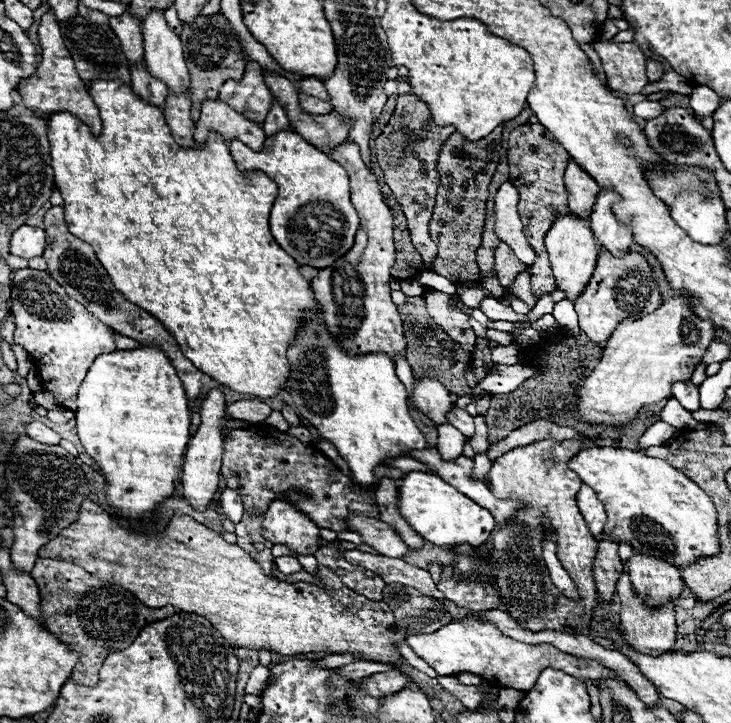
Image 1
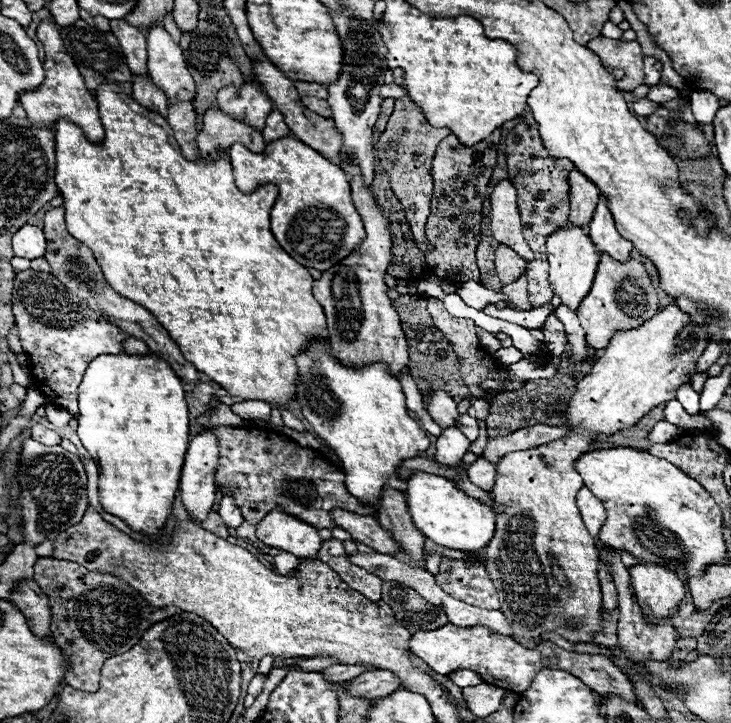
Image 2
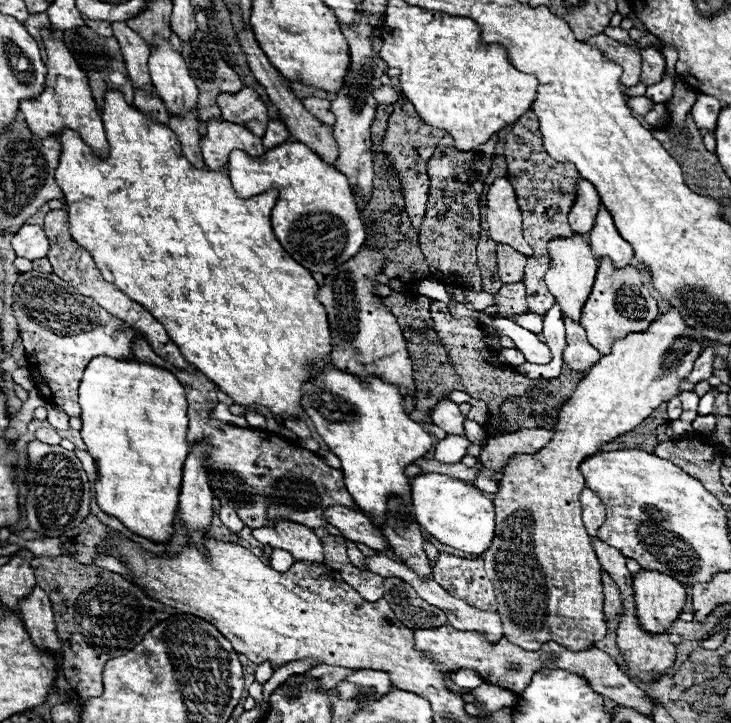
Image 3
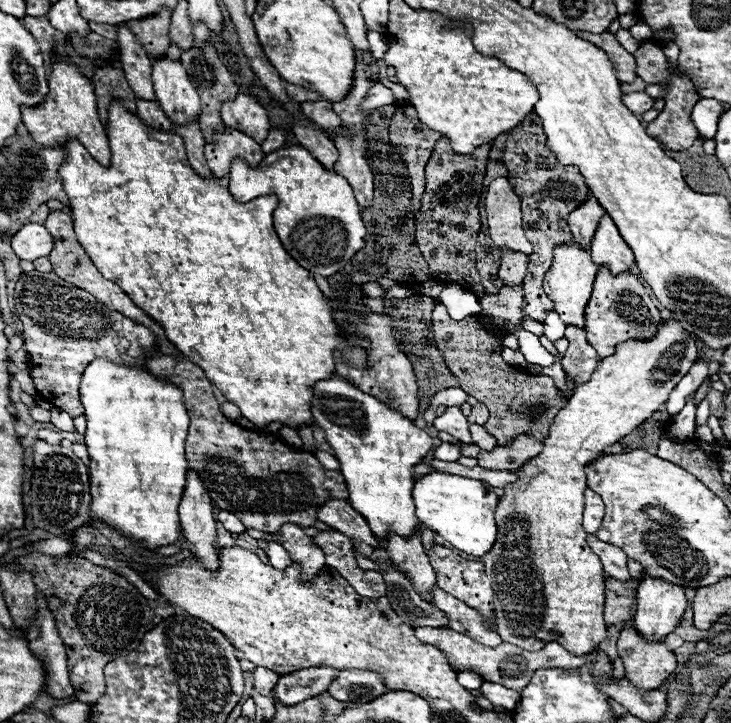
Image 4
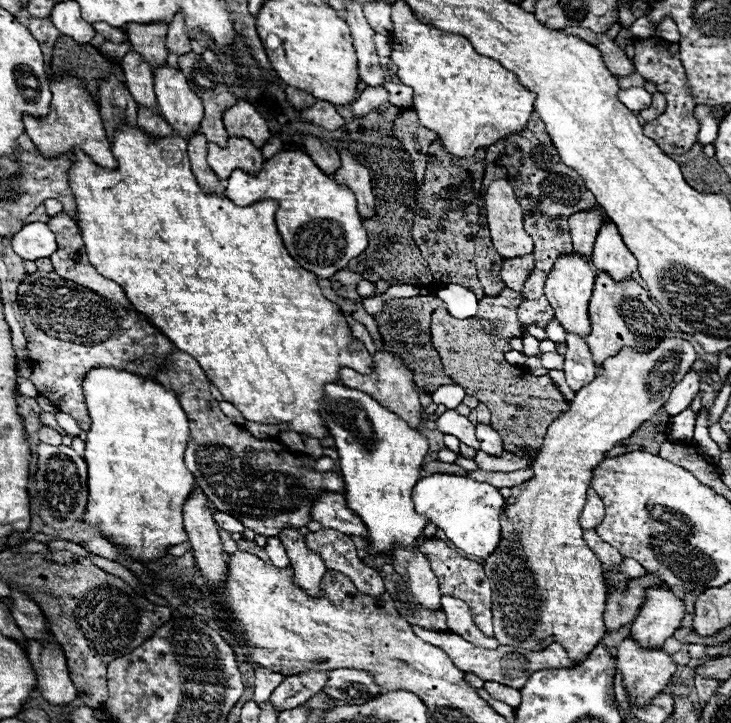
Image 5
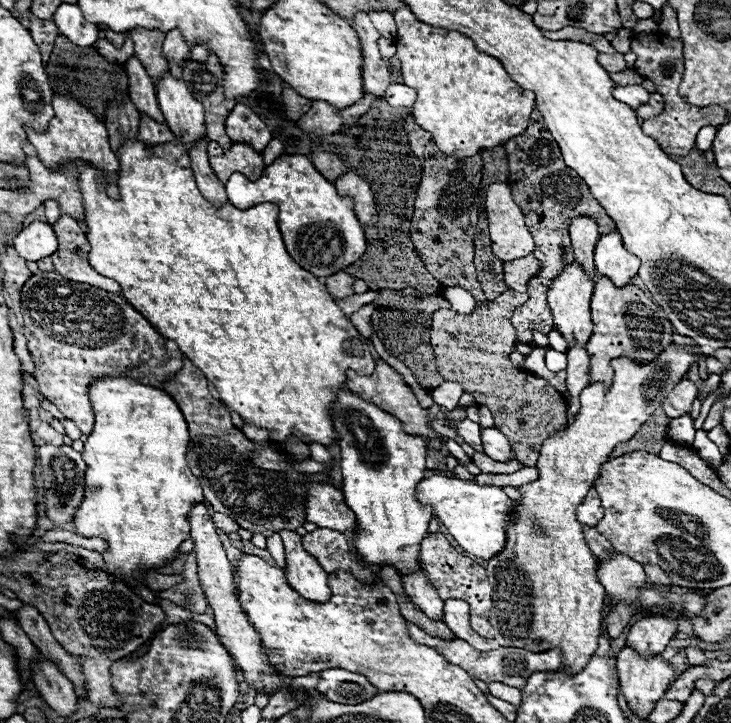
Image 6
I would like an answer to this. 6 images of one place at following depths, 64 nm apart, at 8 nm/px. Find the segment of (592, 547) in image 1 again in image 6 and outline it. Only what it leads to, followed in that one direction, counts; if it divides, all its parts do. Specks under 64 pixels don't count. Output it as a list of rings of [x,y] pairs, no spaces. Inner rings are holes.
[[[678,344],[668,346],[658,360],[648,364],[634,364],[628,358],[616,358],[612,360],[614,368],[614,382],[610,390],[604,390],[602,384],[586,386],[580,394],[580,414],[572,424],[566,426],[566,430],[558,436],[552,436],[544,440],[540,458],[538,458],[538,480],[524,484],[518,488],[522,492],[522,500],[518,500],[518,508],[512,514],[512,522],[506,528],[508,542],[504,550],[488,560],[486,572],[490,584],[494,584],[494,608],[490,610],[490,624],[496,628],[496,640],[500,646],[514,646],[524,648],[528,652],[546,652],[550,648],[562,650],[562,672],[572,676],[586,668],[592,654],[598,648],[598,634],[602,632],[602,616],[604,616],[604,588],[596,578],[596,558],[590,552],[580,522],[576,518],[576,508],[580,500],[588,494],[588,490],[594,486],[600,466],[608,460],[608,454],[616,448],[616,444],[622,444],[624,440],[630,440],[640,426],[652,416],[652,412],[662,406],[668,392],[684,378],[686,370],[698,360],[696,354],[684,352]],[[532,526],[538,526],[534,530]],[[540,602],[540,604],[536,604]]]

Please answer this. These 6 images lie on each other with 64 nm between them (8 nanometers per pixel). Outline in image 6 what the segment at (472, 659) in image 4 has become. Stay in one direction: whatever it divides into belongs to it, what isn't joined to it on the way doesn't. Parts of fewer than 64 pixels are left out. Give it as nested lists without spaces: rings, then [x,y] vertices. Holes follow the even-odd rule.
[[[408,622],[408,634],[410,634],[412,640],[418,640],[420,644],[438,650],[448,662],[464,668],[472,678],[482,680],[486,684],[502,682],[502,684],[508,684],[508,686],[514,686],[514,688],[522,690],[522,686],[526,684],[526,680],[532,672],[558,672],[562,668],[560,650],[548,650],[548,652],[540,652],[540,654],[522,650],[522,648],[498,648],[498,650],[490,650],[490,652],[478,652],[468,642],[464,642],[460,638],[440,640],[440,638],[428,636],[424,630],[420,630],[416,624],[410,624],[410,622]]]

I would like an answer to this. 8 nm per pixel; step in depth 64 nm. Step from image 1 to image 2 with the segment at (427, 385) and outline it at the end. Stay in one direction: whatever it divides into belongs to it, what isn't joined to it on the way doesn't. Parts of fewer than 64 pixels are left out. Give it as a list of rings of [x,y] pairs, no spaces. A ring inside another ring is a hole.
[[[436,390],[436,392],[430,396],[428,414],[430,414],[432,420],[434,420],[436,424],[440,424],[442,428],[452,428],[452,426],[456,426],[456,420],[458,420],[456,402],[454,402],[444,390]]]

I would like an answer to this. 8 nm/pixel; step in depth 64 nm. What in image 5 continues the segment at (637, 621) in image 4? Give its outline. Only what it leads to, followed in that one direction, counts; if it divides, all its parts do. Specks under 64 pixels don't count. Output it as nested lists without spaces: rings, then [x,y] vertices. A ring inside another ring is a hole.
[[[662,586],[646,588],[640,614],[632,622],[630,638],[642,648],[662,648],[664,642],[680,628],[684,618],[684,602]]]

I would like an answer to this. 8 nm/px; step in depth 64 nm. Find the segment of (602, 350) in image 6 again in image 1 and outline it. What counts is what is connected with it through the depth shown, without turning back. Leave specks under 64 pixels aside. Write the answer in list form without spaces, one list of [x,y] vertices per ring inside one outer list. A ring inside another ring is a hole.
[[[600,250],[596,270],[590,278],[586,290],[574,302],[576,314],[580,318],[582,332],[594,342],[604,346],[608,336],[616,330],[616,326],[624,320],[636,320],[654,312],[660,306],[660,292],[654,282],[652,268],[646,264],[646,258],[634,250],[630,250],[624,258],[614,258],[608,250]]]

